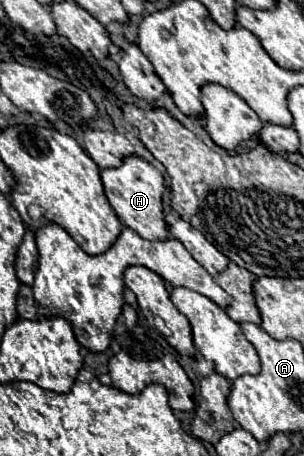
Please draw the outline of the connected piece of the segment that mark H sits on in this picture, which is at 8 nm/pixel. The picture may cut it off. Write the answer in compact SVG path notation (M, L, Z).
M125 156L121 166L117 168L103 168L101 180L105 188L105 196L117 214L117 218L123 222L123 226L135 230L139 236L147 240L165 240L167 238L167 224L163 216L163 204L161 196L165 190L163 174L149 162L141 160L139 156Z

